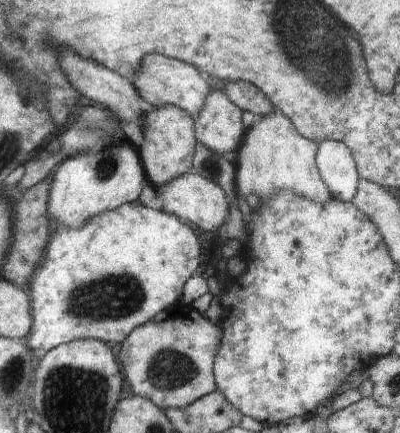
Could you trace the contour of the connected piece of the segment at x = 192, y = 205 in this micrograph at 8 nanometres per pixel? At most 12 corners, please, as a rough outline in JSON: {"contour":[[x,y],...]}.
{"contour":[[192,171],[156,189],[162,209],[220,229],[224,188]]}

